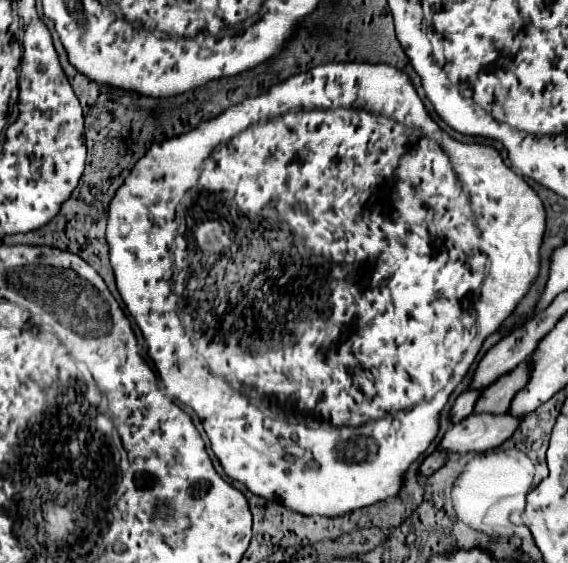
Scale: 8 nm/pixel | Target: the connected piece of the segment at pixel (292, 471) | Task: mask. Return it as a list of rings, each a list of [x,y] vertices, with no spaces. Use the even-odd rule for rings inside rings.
[[[350,61],[327,62],[327,64],[321,64],[321,66],[307,70],[303,74],[291,76],[285,82],[271,86],[269,92],[259,94],[255,98],[247,98],[245,102],[231,106],[229,110],[225,110],[217,118],[201,122],[199,128],[195,128],[187,134],[153,144],[143,154],[143,158],[137,160],[131,174],[125,178],[123,186],[119,186],[119,190],[115,192],[115,196],[111,200],[105,240],[109,244],[109,260],[111,260],[111,266],[115,272],[117,290],[119,290],[129,314],[135,318],[137,326],[143,332],[143,338],[147,342],[147,354],[153,360],[161,382],[165,384],[167,396],[193,408],[197,412],[197,416],[201,420],[205,420],[203,428],[209,436],[211,448],[213,448],[215,456],[219,458],[223,470],[233,480],[243,482],[253,494],[257,494],[265,500],[273,500],[273,502],[279,500],[279,504],[295,510],[297,514],[335,518],[335,516],[345,516],[353,510],[359,510],[359,508],[373,506],[377,502],[387,502],[399,494],[399,490],[403,488],[403,480],[405,480],[409,466],[413,462],[417,462],[423,456],[423,452],[429,448],[429,444],[435,440],[435,436],[439,432],[441,410],[445,408],[455,386],[469,372],[469,366],[473,364],[483,340],[487,336],[491,336],[515,312],[517,304],[529,292],[531,282],[539,276],[539,266],[541,266],[539,250],[543,244],[543,234],[545,234],[543,202],[539,200],[535,190],[521,176],[517,176],[515,170],[505,166],[503,156],[497,148],[487,146],[487,144],[479,144],[479,142],[473,142],[473,144],[459,142],[459,140],[453,140],[449,134],[445,134],[435,124],[435,120],[429,116],[425,104],[421,102],[421,98],[417,96],[415,88],[409,80],[409,76],[405,72],[397,70],[395,66]],[[409,126],[425,128],[425,136],[431,140],[427,140],[417,128],[409,128]],[[481,246],[489,256],[487,278],[485,278],[485,252],[481,250]]]

